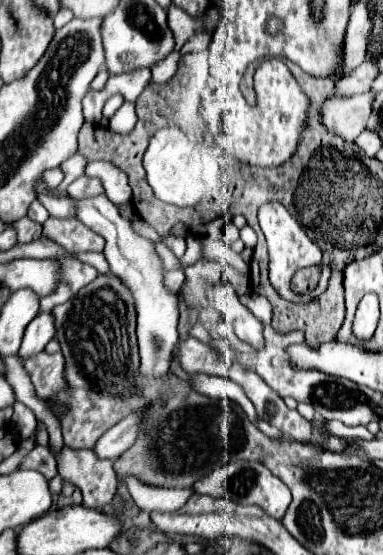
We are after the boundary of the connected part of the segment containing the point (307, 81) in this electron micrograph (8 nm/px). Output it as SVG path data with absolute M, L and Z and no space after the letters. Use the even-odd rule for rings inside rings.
M286 60L286 64L288 64L288 68L290 68L290 72L294 74L294 78L296 78L296 82L300 84L300 88L302 88L302 92L308 96L308 100L310 100L310 110L308 110L308 114L316 114L316 118L318 118L318 112L320 112L320 108L322 108L322 102L324 100L328 100L328 98L334 98L332 96L332 90L334 90L334 82L332 80L328 80L328 78L314 78L314 76L310 76L310 74L304 74L294 62L290 62L290 60Z

